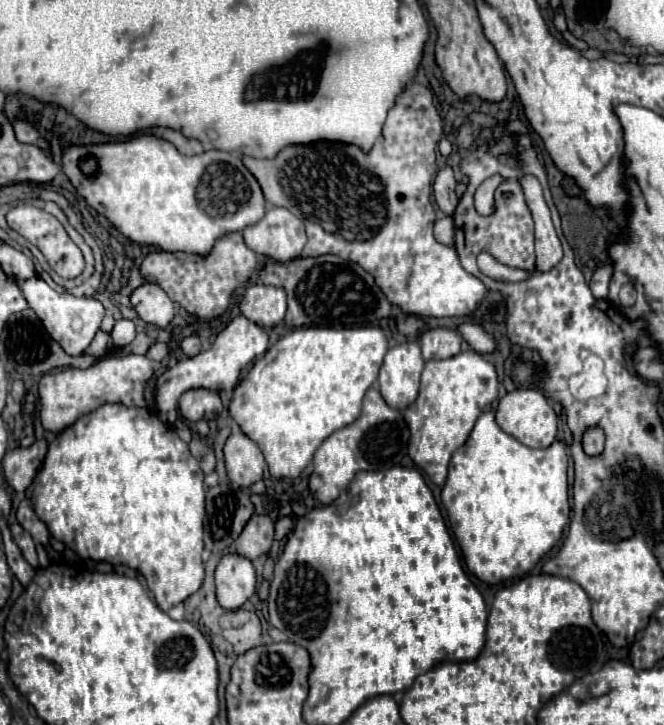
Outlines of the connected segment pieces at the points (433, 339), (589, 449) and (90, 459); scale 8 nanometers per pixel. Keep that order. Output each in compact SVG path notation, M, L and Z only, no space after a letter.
M432 328L420 336L424 360L452 358L460 354L460 344L462 344L462 338L456 334L456 330L450 330L450 328Z
M600 426L586 428L582 436L582 446L588 456L600 456L604 452L604 430Z
M104 404L80 416L50 442L42 468L34 478L32 504L50 534L80 556L124 564L138 570L154 594L160 610L184 602L204 580L202 520L204 520L204 472L192 458L188 444L166 426L156 412Z

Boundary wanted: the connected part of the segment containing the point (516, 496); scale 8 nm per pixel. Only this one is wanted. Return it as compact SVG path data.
M482 412L468 442L452 456L448 480L442 488L442 504L448 512L450 528L460 544L466 568L482 582L498 584L508 578L524 576L536 562L560 540L570 518L568 500L568 454L562 442L548 448L528 448L510 434L502 432L494 420L494 412Z

